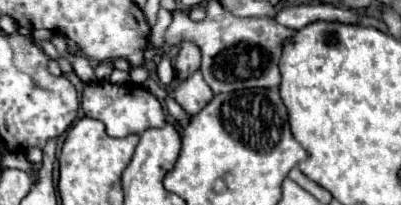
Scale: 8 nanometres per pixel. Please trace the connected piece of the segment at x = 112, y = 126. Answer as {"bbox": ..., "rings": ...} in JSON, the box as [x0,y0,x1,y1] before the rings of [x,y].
{"bbox":[81,80,165,138],"rings":[[[107,80],[87,84],[81,94],[81,108],[85,110],[85,116],[101,120],[111,138],[125,138],[129,134],[141,134],[147,128],[161,128],[165,124],[165,114],[159,100],[133,82],[123,84],[123,86],[111,84]]]}

